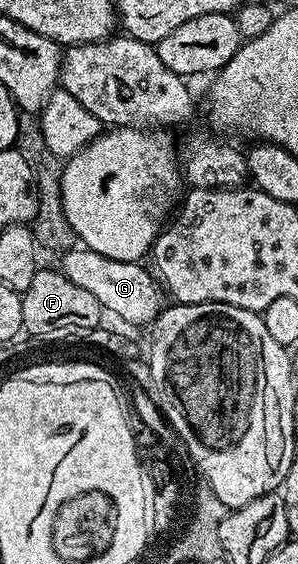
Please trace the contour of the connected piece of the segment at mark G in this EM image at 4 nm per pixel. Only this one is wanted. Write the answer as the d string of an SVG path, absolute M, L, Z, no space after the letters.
M88 249L80 250L69 251L62 257L59 263L61 272L71 281L75 281L75 285L80 285L81 288L87 289L87 293L92 293L95 301L99 301L99 305L108 314L110 311L111 314L118 315L125 323L152 324L163 309L163 291L154 272L148 266L141 267L145 265L140 262L115 261Z

